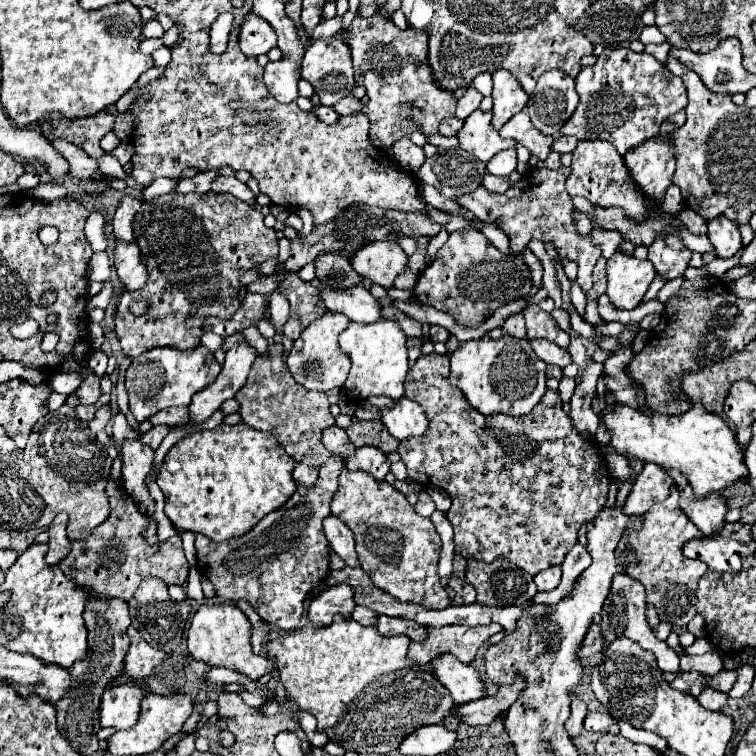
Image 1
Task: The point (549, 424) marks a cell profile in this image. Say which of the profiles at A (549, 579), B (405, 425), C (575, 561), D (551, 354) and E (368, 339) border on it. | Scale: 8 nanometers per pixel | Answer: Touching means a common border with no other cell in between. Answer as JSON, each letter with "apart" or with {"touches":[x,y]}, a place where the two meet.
{"A":{"touches":[546,567]},"B":{"touches":[424,413]},"C":{"touches":[568,552]},"D":"apart","E":{"touches":[404,381]}}

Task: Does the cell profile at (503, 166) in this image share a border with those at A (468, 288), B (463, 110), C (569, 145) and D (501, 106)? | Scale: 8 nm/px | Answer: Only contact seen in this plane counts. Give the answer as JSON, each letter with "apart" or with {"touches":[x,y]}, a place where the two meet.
{"A":"apart","B":"apart","C":"apart","D":"apart"}

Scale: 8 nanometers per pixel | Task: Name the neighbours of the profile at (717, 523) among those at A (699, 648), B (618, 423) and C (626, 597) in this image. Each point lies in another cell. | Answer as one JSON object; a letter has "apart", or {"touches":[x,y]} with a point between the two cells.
{"A":"apart","B":{"touches":[695,492]},"C":"apart"}

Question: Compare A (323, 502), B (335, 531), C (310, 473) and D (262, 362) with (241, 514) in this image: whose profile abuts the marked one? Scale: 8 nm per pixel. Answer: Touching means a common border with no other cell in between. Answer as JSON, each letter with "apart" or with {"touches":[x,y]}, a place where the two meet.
{"A":{"touches":[252,526]},"B":"apart","C":{"touches":[292,474]},"D":{"touches":[274,435]}}

